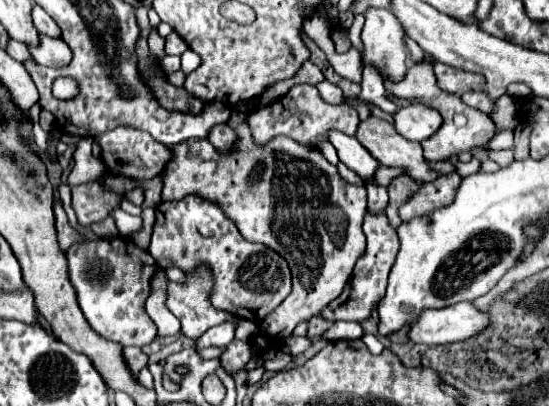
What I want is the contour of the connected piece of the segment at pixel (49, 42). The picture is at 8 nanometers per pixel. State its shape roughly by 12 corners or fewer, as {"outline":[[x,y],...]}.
{"outline":[[39,34],[29,52],[37,64],[61,68],[71,48],[61,38]]}

